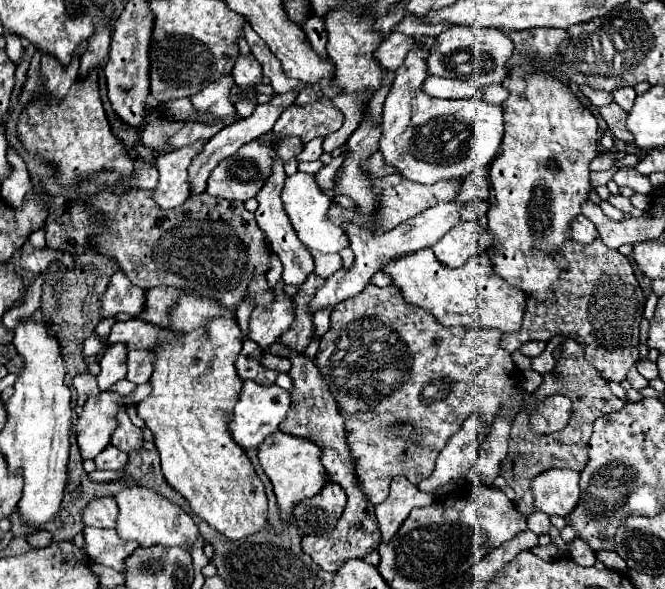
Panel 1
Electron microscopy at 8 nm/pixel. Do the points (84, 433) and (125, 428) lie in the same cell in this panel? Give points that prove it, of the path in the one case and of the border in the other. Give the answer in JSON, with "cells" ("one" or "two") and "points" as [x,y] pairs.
{"cells":"two","points":[[110,444],[111,435],[113,435],[114,430],[116,429],[116,420],[114,420],[114,418],[117,416],[118,410],[121,410],[124,407]]}

